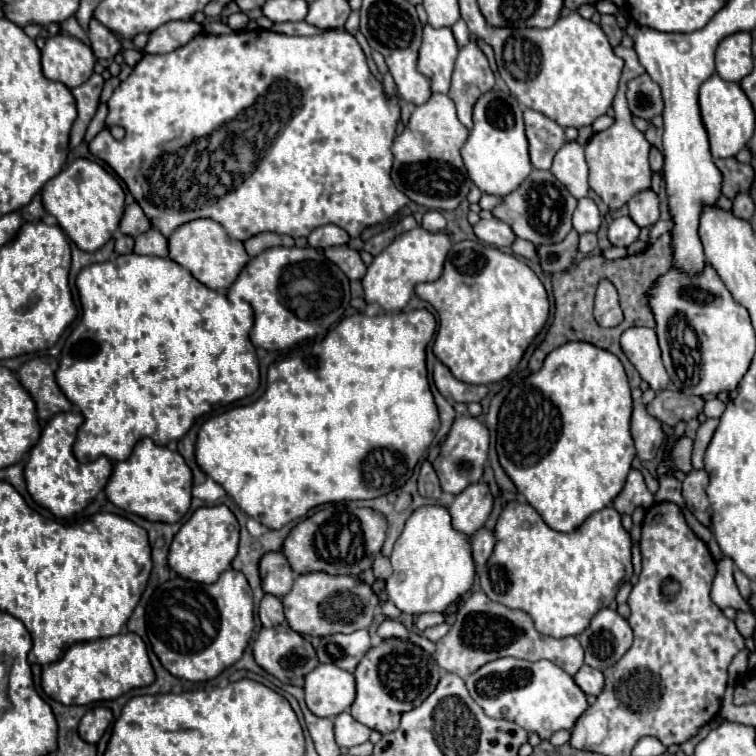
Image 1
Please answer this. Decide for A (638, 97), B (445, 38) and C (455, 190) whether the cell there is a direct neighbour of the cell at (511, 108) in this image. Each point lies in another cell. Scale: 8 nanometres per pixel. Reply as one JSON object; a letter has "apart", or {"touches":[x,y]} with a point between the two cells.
{"A":"apart","B":"apart","C":{"touches":[463,160]}}

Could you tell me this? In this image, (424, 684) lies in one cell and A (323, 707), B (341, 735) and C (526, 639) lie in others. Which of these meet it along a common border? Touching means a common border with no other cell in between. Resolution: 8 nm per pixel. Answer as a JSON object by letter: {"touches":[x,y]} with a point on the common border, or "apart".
{"A":{"touches":[355,691]},"B":{"touches":[359,721]},"C":{"touches":[436,662]}}

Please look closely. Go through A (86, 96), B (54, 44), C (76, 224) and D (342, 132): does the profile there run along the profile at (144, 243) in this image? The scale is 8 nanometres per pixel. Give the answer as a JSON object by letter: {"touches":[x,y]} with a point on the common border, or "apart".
{"A":"apart","B":"apart","C":"apart","D":{"touches":[159,232]}}

